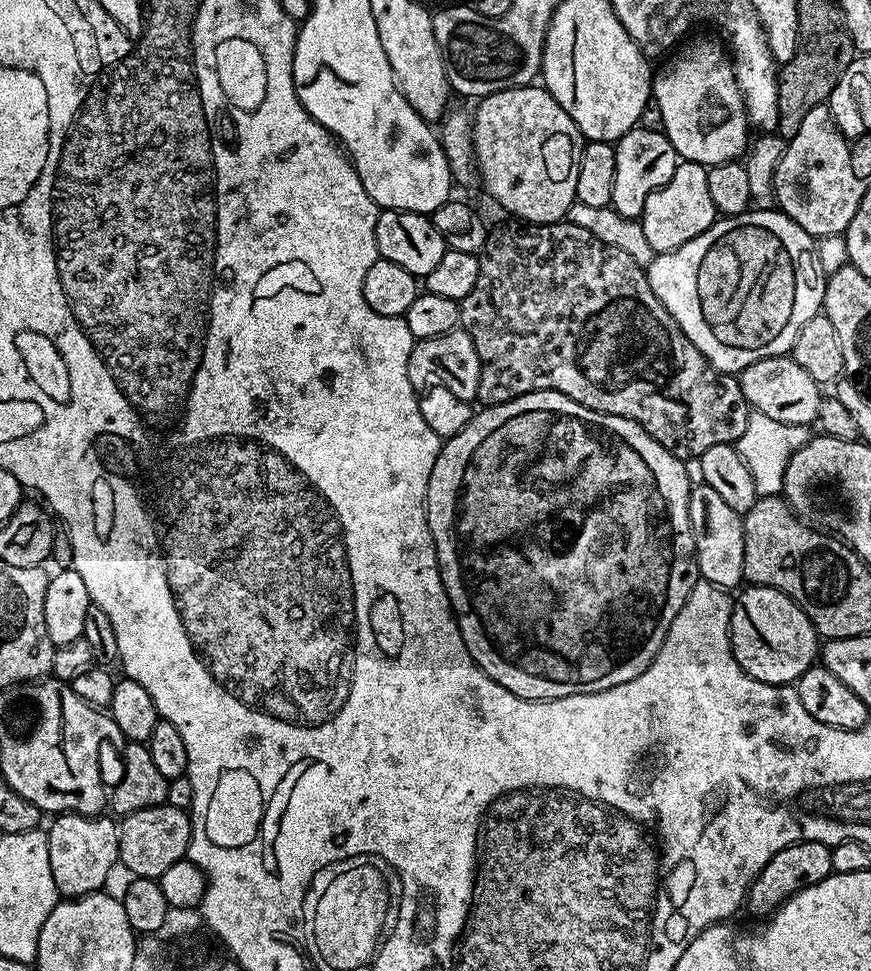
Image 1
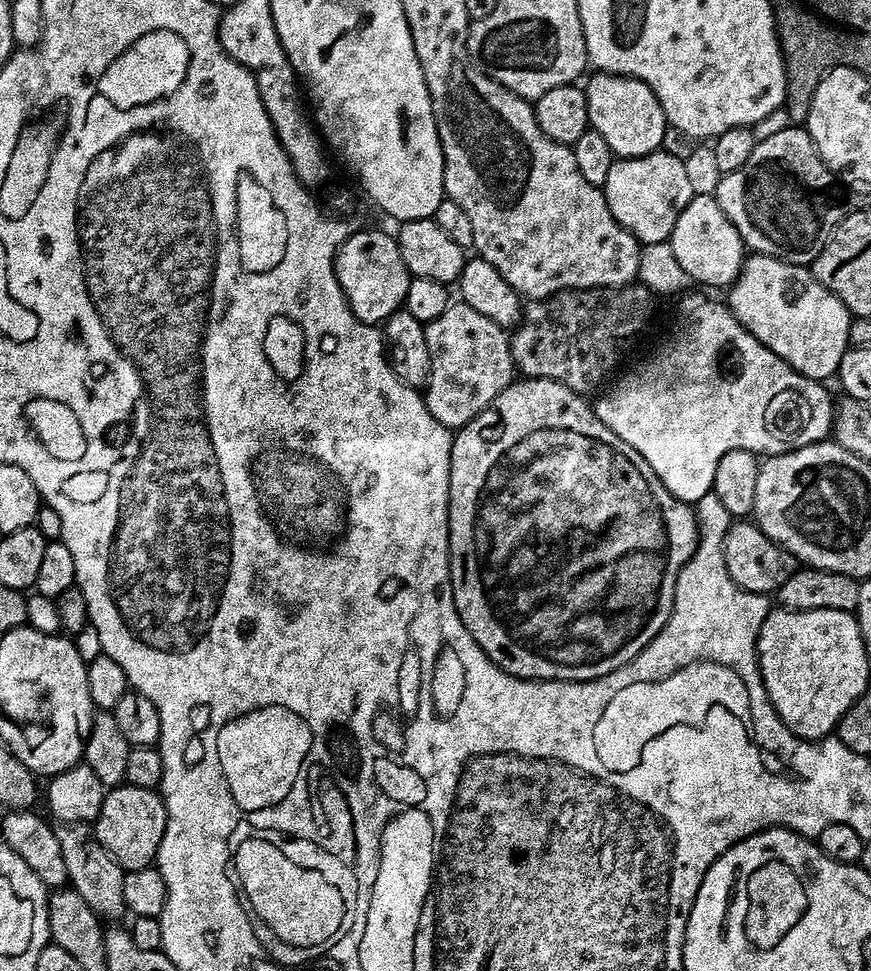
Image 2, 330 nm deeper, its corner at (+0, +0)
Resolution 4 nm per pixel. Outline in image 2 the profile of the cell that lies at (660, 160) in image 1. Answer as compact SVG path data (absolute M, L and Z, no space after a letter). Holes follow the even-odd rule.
M657 150L645 156L613 159L610 174L606 177L603 189L606 202L610 206L610 214L614 214L617 222L635 240L640 241L641 245L667 241L674 230L674 222L678 222L678 214L682 214L684 207L693 198L684 161L663 150Z

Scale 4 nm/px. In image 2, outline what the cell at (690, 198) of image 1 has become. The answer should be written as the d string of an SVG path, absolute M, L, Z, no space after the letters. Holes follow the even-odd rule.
M693 195L682 214L678 214L678 222L674 222L674 230L670 237L674 250L674 258L678 258L682 270L686 270L689 281L709 284L712 288L727 289L732 285L746 259L744 239L738 230L726 218L722 206L715 195Z

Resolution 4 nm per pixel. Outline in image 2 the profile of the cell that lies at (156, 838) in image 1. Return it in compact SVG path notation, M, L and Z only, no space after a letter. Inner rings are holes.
M122 783L105 791L102 810L94 821L94 831L96 840L102 842L114 862L118 862L125 872L133 872L155 865L158 846L162 846L162 834L166 834L167 821L168 811L159 791Z

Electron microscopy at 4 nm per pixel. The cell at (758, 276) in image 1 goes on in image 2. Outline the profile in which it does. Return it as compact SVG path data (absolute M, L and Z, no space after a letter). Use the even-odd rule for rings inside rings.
M749 255L726 295L728 311L738 318L740 325L754 334L754 338L758 338L758 342L762 342L771 352L778 354L778 358L786 361L795 372L801 372L809 380L821 382L828 382L831 376L833 379L839 373L842 354L850 347L848 331L853 317L837 296L830 294L826 286L813 278L805 265L791 264L773 256Z

